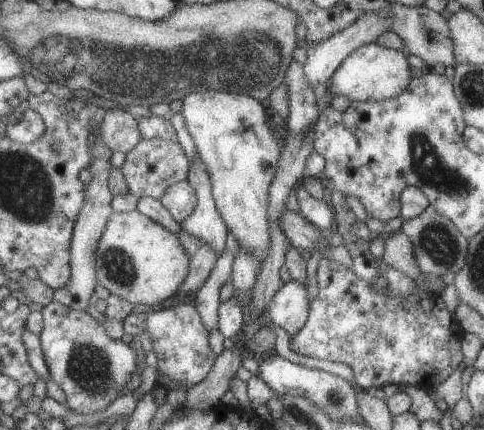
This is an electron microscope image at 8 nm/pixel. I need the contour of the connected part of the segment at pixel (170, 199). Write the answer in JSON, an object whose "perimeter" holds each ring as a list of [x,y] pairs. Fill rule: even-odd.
{"perimeter":[[[184,179],[167,186],[159,201],[170,216],[180,224],[194,210],[197,198],[191,184]]]}

